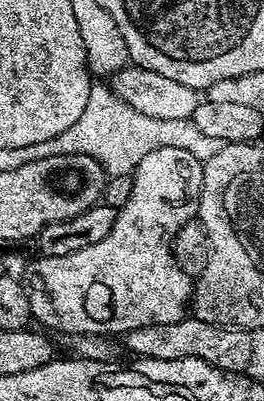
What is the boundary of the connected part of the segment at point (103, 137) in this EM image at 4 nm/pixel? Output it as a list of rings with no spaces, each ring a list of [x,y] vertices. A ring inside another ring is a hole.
[[[90,73],[83,74],[71,86],[71,96],[77,99],[79,108],[77,120],[69,130],[73,138],[71,144],[74,149],[80,150],[83,156],[99,165],[110,177],[130,175],[134,171],[136,161],[151,149],[185,150],[198,160],[205,160],[216,151],[219,142],[208,139],[194,127],[190,119],[161,119],[145,115],[117,98],[108,85],[93,84]]]

